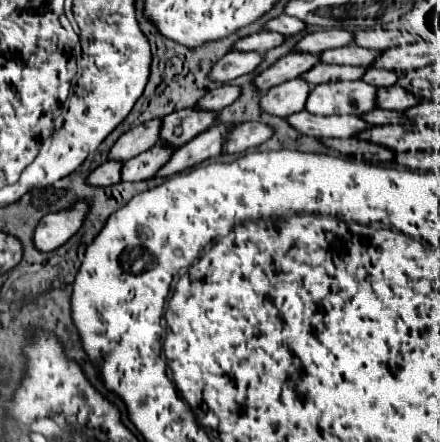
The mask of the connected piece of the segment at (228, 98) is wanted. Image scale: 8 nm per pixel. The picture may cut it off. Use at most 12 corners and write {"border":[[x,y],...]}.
{"border":[[223,84],[203,96],[197,108],[219,112],[241,96],[239,86]]}

